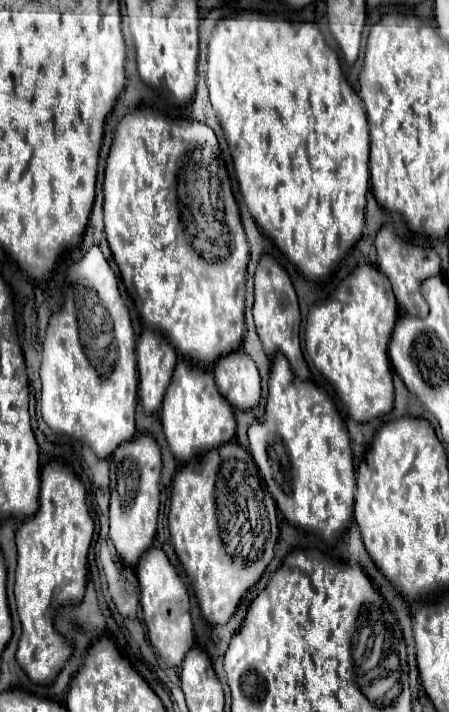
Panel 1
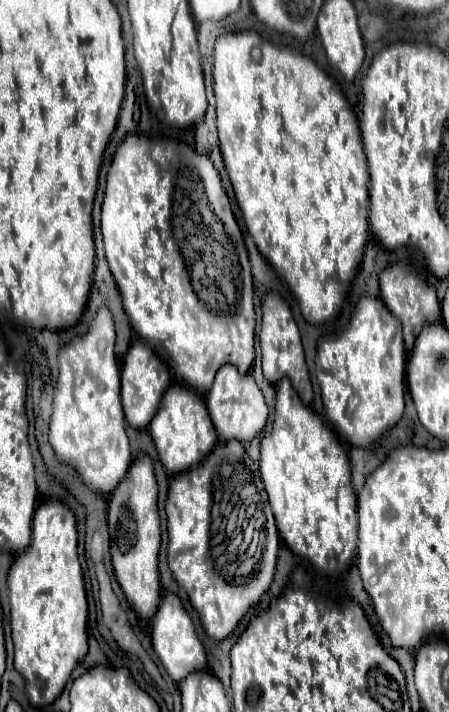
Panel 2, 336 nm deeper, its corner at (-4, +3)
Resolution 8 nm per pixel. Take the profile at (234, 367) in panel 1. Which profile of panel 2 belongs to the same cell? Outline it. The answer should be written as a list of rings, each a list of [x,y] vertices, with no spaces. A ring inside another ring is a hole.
[[[226,363],[218,369],[214,385],[206,397],[206,405],[208,405],[210,417],[214,419],[218,437],[222,441],[238,439],[240,443],[248,443],[264,429],[266,419],[268,419],[268,407],[266,407],[264,395],[260,391],[260,387],[256,385],[254,377],[250,373],[240,375],[238,369],[230,363]]]

